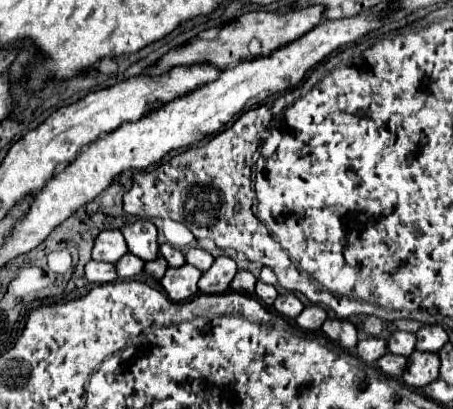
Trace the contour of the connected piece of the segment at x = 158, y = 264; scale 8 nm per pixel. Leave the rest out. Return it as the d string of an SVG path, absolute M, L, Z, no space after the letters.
M159 256L157 260L151 260L151 262L145 262L145 272L149 272L151 276L155 276L157 280L161 280L163 278L163 274L165 274L165 270L167 270L169 266L167 266L167 262Z

